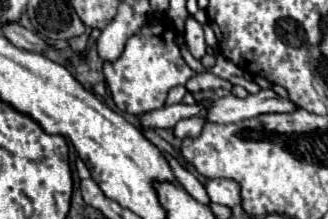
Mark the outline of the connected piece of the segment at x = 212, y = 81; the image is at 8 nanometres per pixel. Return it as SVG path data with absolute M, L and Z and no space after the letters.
M183 36L177 38L177 46L179 46L179 50L181 50L183 60L197 72L197 76L193 76L193 78L187 82L187 90L189 92L199 92L199 90L209 90L209 88L225 88L225 90L229 90L229 88L233 86L231 82L209 74L209 72L191 56L191 52L185 48Z

